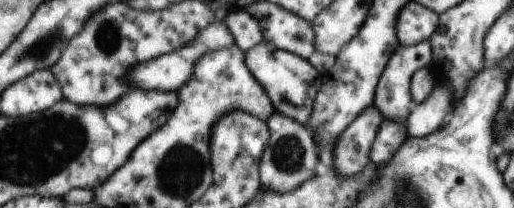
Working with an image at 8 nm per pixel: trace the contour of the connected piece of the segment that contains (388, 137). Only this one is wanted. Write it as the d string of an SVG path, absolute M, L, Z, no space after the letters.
M383 117L382 127L379 127L378 135L372 142L372 151L369 153L370 159L377 165L382 161L390 161L392 153L396 153L396 149L404 143L406 139L406 131L402 127L398 127L392 120Z

